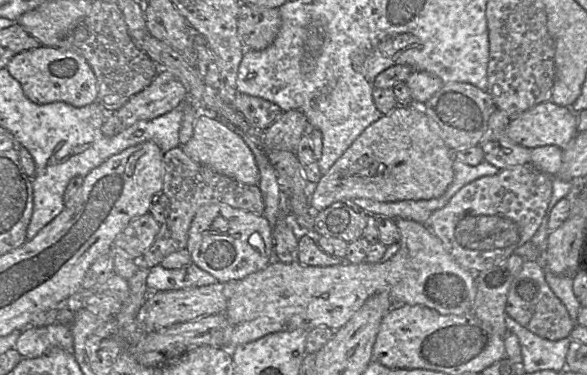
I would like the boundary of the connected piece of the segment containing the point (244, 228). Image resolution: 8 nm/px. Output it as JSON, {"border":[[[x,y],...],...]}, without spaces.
{"border":[[[224,203],[207,204],[198,209],[191,222],[185,249],[192,264],[225,283],[259,271],[273,260],[273,230],[263,215]]]}

